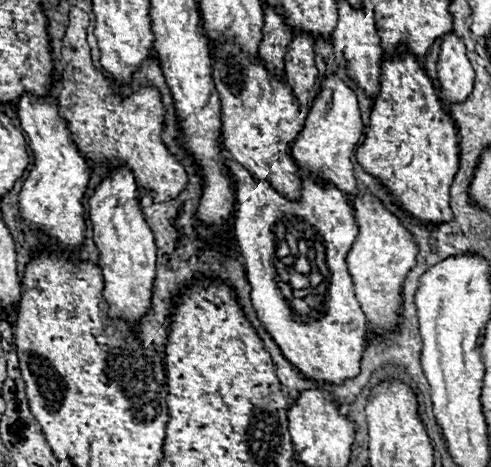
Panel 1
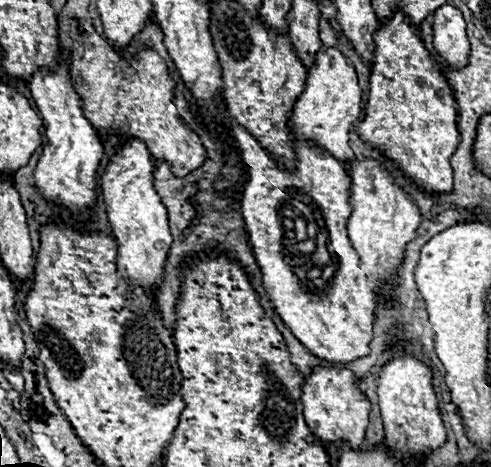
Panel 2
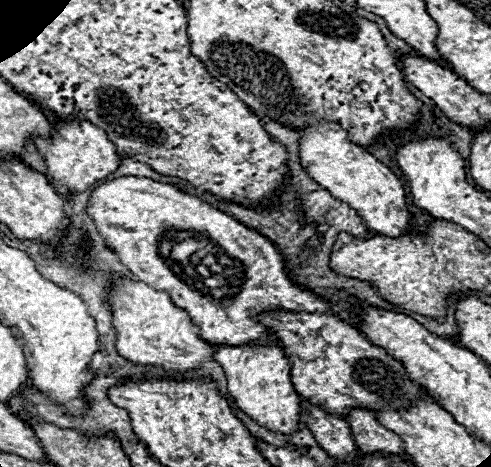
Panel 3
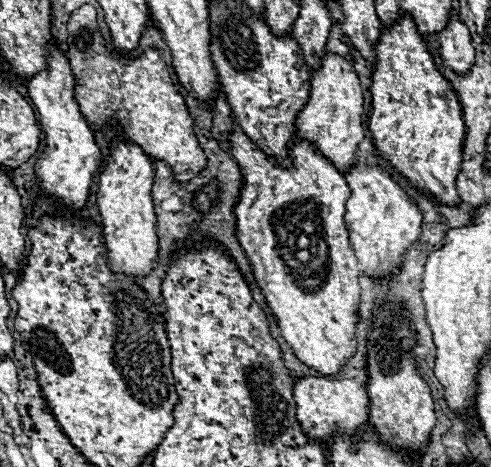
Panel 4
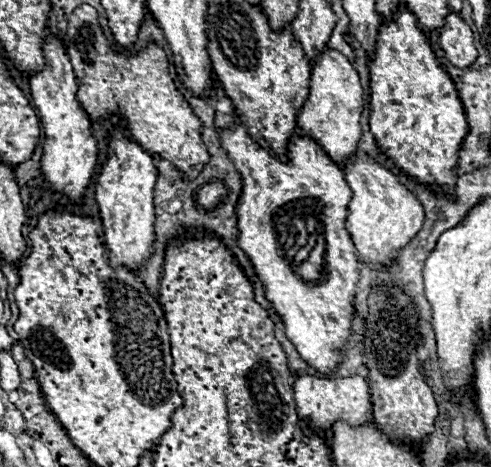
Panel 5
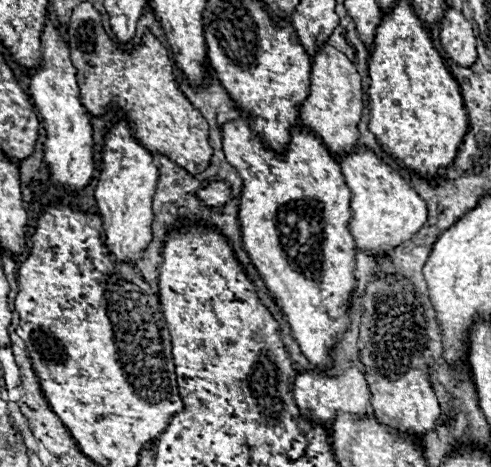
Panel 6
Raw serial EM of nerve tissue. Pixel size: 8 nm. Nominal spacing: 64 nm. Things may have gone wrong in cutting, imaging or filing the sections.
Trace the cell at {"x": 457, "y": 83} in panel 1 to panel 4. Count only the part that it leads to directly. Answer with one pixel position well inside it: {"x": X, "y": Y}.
{"x": 458, "y": 54}

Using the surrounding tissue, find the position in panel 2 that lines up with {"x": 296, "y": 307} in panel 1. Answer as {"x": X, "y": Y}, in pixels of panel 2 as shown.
{"x": 305, "y": 289}

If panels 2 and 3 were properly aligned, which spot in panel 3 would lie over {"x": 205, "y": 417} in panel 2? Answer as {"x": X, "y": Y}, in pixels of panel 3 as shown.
{"x": 169, "y": 59}

